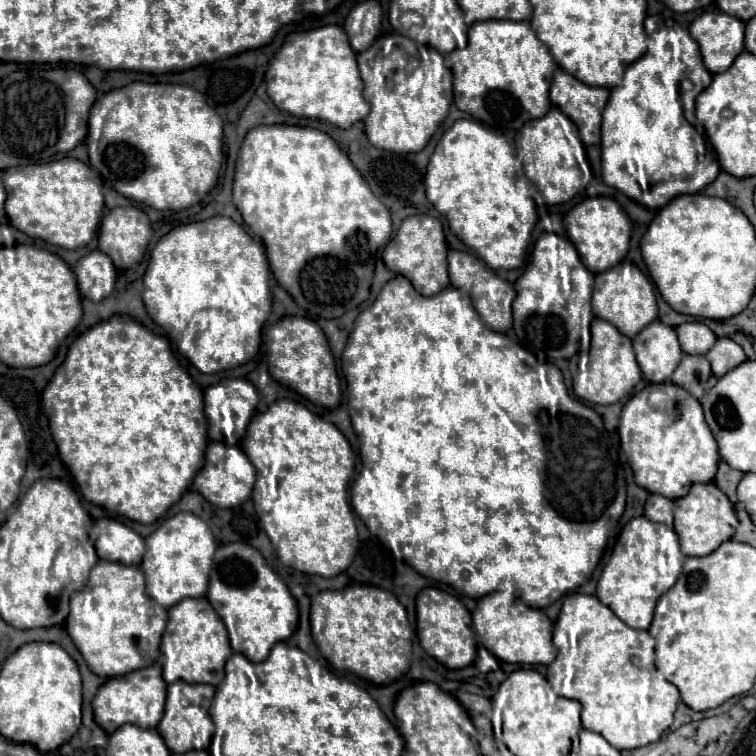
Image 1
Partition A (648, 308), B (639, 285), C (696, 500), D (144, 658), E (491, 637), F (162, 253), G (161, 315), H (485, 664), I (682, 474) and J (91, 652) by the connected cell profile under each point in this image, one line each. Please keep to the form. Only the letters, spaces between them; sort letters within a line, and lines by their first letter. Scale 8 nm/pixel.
A B
C
D J
E
F G
H
I

